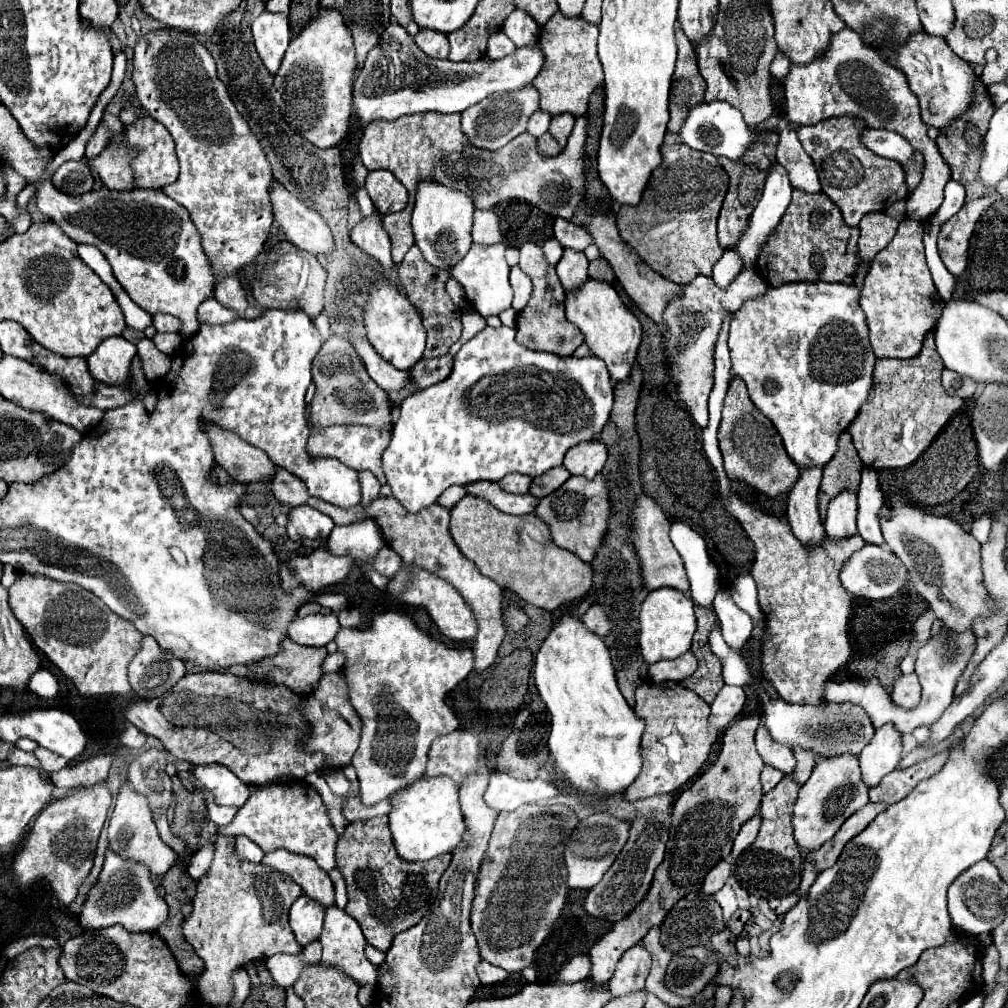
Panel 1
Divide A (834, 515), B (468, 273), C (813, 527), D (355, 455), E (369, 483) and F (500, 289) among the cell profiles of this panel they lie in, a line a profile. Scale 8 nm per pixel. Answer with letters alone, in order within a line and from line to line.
A
B F
C
D
E

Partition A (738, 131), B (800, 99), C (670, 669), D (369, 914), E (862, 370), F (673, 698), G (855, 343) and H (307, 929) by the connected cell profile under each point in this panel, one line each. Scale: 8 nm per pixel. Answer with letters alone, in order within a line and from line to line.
A
B
C
D
E G
F
H

